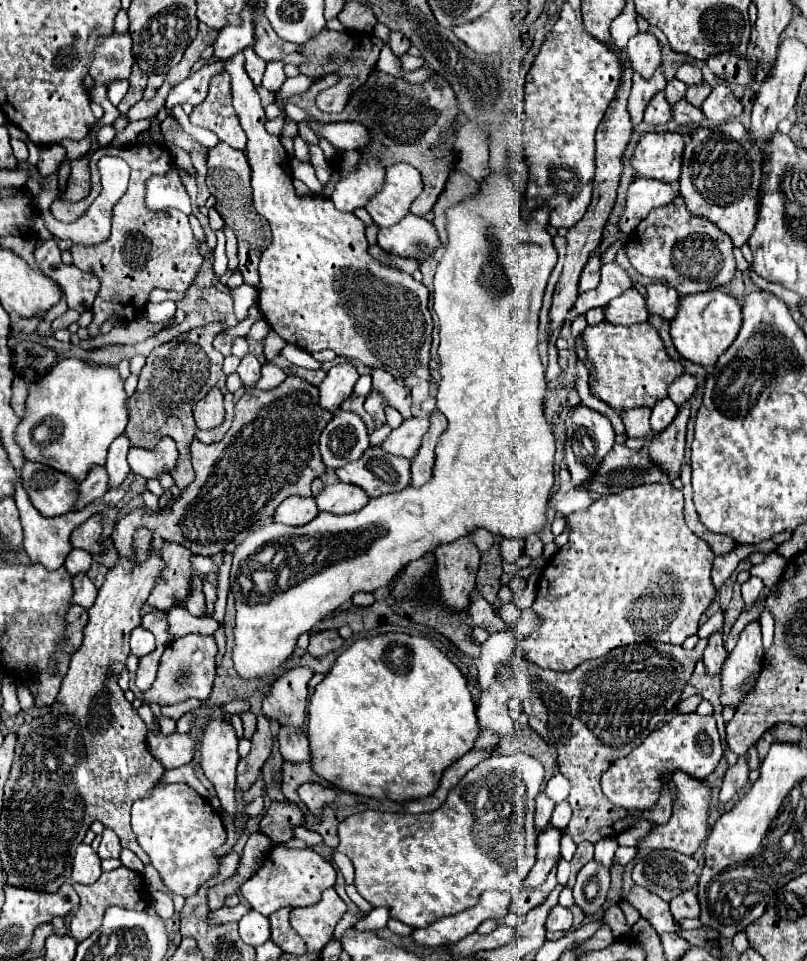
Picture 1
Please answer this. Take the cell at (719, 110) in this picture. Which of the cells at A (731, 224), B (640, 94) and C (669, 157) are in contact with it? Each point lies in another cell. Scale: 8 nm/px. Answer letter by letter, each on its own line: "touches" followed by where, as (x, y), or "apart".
A: touches (723, 121)
B: apart
C: apart

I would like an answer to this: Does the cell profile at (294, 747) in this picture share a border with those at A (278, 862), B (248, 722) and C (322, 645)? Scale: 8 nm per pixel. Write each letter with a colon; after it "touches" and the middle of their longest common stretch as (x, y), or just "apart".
A: apart
B: apart
C: apart

